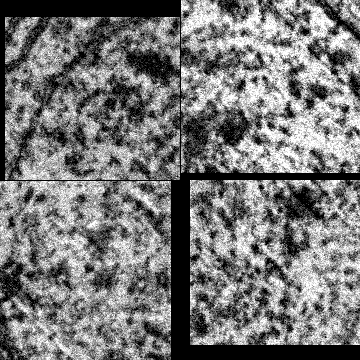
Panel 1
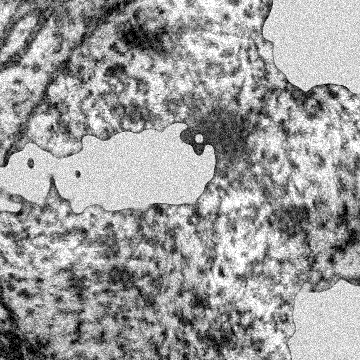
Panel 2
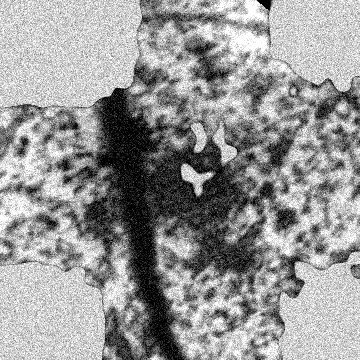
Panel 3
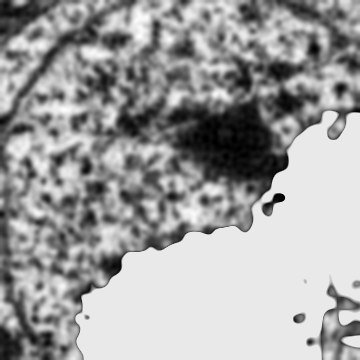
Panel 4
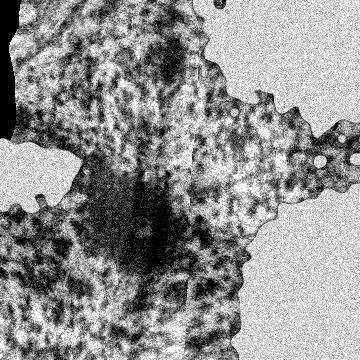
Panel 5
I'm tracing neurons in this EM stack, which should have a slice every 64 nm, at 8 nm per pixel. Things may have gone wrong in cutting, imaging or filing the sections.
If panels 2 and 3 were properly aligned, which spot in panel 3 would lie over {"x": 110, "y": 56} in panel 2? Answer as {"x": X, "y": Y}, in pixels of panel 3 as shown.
{"x": 168, "y": 57}

